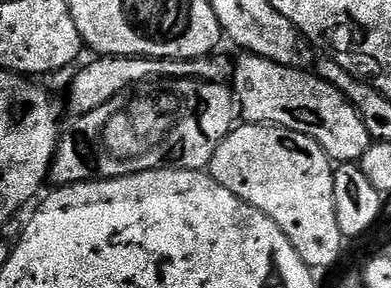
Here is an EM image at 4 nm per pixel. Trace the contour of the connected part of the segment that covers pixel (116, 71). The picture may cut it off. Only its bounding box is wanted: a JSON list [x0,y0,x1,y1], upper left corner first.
[68,57,222,115]

